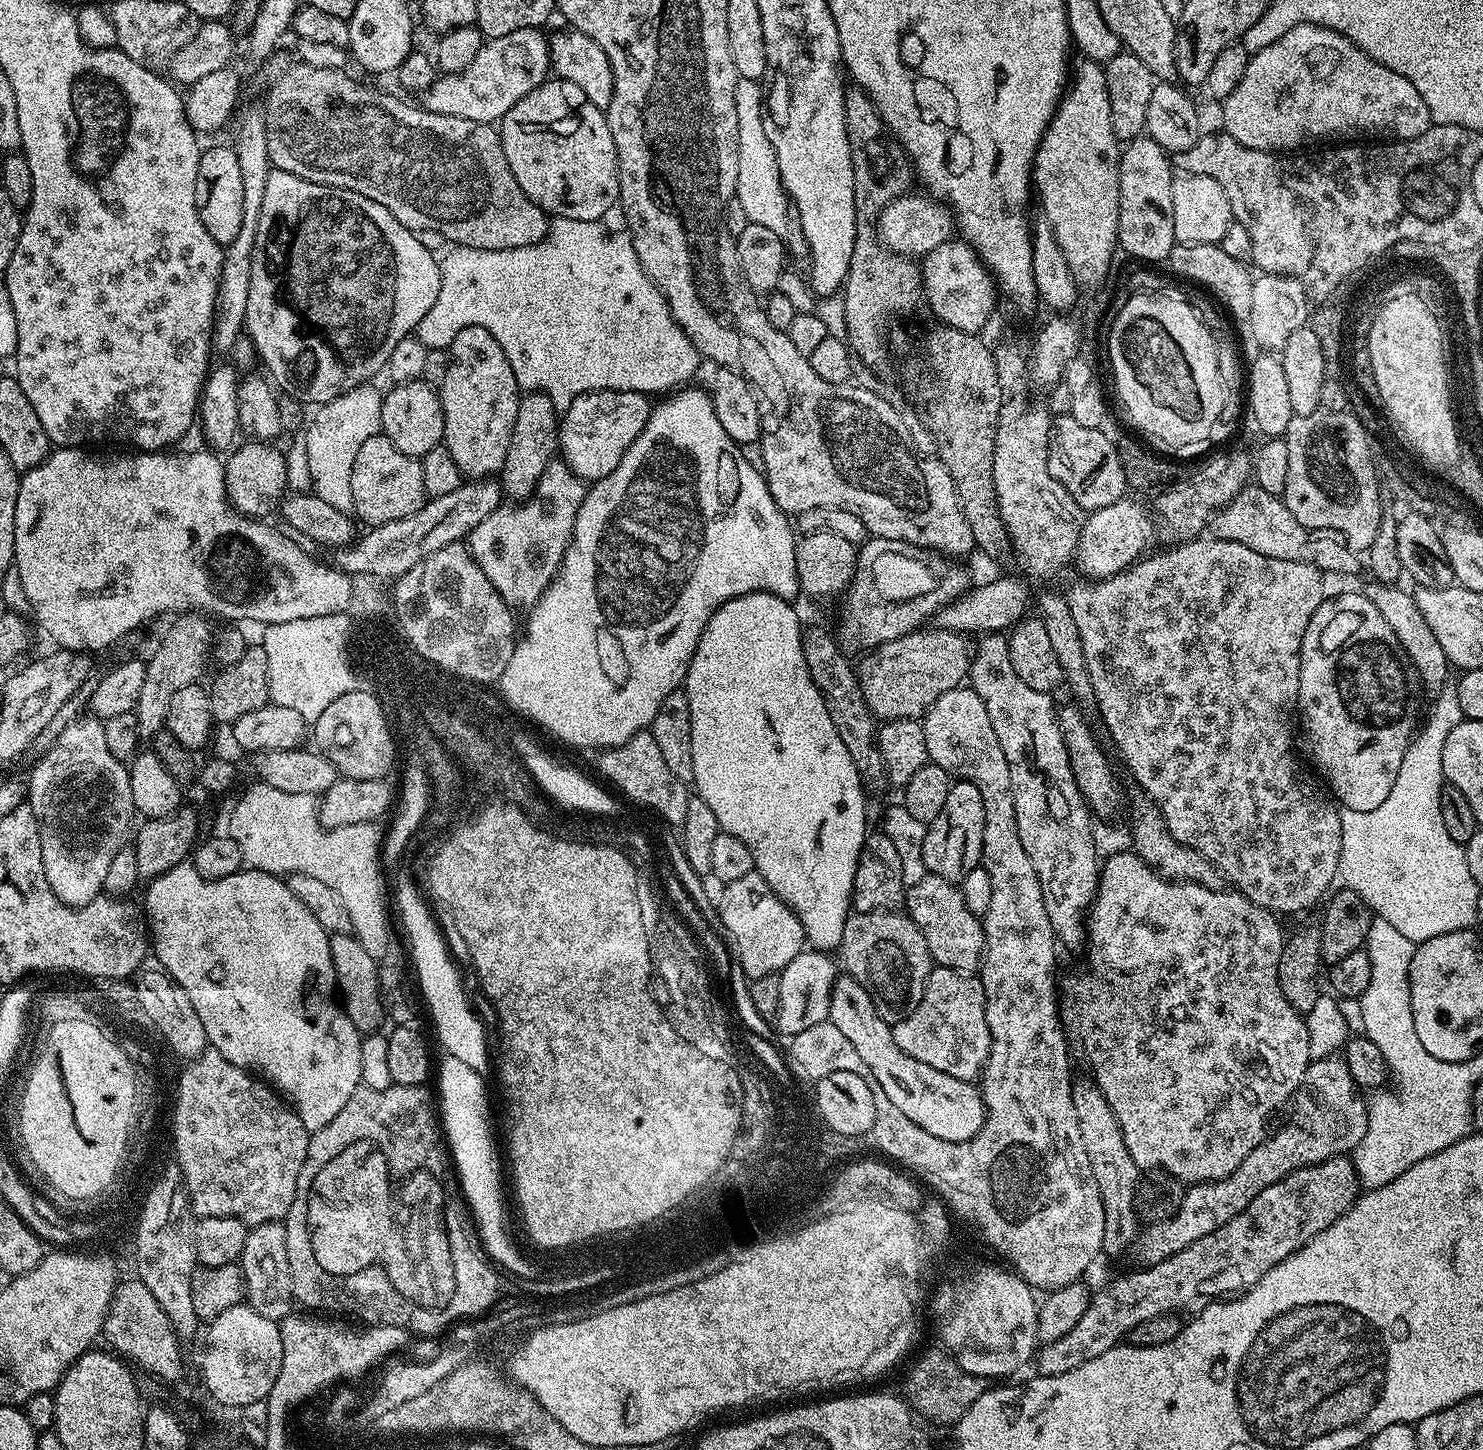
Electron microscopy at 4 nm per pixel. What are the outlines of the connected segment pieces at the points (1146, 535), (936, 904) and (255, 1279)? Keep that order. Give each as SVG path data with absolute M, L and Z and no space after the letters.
M1131 498L1099 508L1097 512L1087 513L1080 529L1078 545L1078 564L1080 560L1080 572L1084 575L1081 577L1104 580L1107 576L1117 576L1125 568L1131 568L1149 551L1148 543L1158 536L1157 525L1152 525L1152 522L1154 523L1154 520L1149 509L1135 504Z
M927 874L917 885L906 888L906 914L922 930L933 961L941 968L972 974L984 958L984 925L981 917L970 914L959 887L946 878Z
M279 1220L253 1224L246 1234L246 1246L238 1261L244 1275L246 1304L263 1318L284 1320L294 1312L294 1282L286 1258L286 1230Z

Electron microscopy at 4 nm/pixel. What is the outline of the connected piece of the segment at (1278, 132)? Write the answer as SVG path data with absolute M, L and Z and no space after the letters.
M1299 24L1294 30L1282 34L1278 42L1266 46L1266 50L1251 53L1242 82L1222 102L1224 108L1223 131L1231 134L1242 146L1250 146L1263 152L1296 150L1307 140L1324 142L1352 142L1357 138L1387 138L1409 140L1418 138L1433 125L1432 115L1422 102L1422 94L1414 85L1406 82L1402 74L1394 74L1374 58L1370 58L1357 44L1349 42L1333 28L1317 24Z

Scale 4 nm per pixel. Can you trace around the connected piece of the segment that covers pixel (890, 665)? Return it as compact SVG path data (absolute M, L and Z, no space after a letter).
M947 630L908 632L885 640L858 664L858 689L877 721L923 717L946 690L959 688L970 672L970 644L963 635Z

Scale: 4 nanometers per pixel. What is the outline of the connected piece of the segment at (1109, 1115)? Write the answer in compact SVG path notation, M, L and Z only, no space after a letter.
M1077 1083L1072 1090L1074 1114L1078 1114L1078 1130L1082 1130L1082 1146L1086 1146L1086 1158L1090 1158L1090 1170L1094 1170L1094 1182L1098 1182L1098 1194L1102 1198L1102 1214L1106 1218L1103 1255L1120 1256L1137 1243L1142 1232L1142 1221L1136 1212L1136 1197L1141 1187L1142 1169L1130 1158L1130 1150L1122 1138L1118 1118L1110 1110L1110 1104L1095 1083Z

